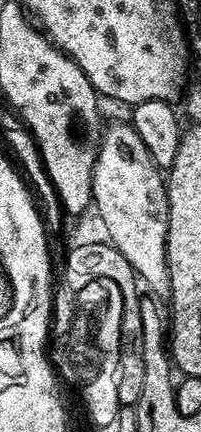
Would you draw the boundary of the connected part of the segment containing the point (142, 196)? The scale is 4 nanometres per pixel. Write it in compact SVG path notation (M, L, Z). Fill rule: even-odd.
M129 122L114 123L103 130L100 142L96 148L94 161L94 176L92 177L92 203L104 217L104 225L108 225L108 237L115 249L119 250L127 259L140 259L156 255L166 255L166 226L170 216L170 200L166 197L167 184L164 175L157 164L151 162L148 149L137 135L137 131ZM146 175L146 183L138 183Z

